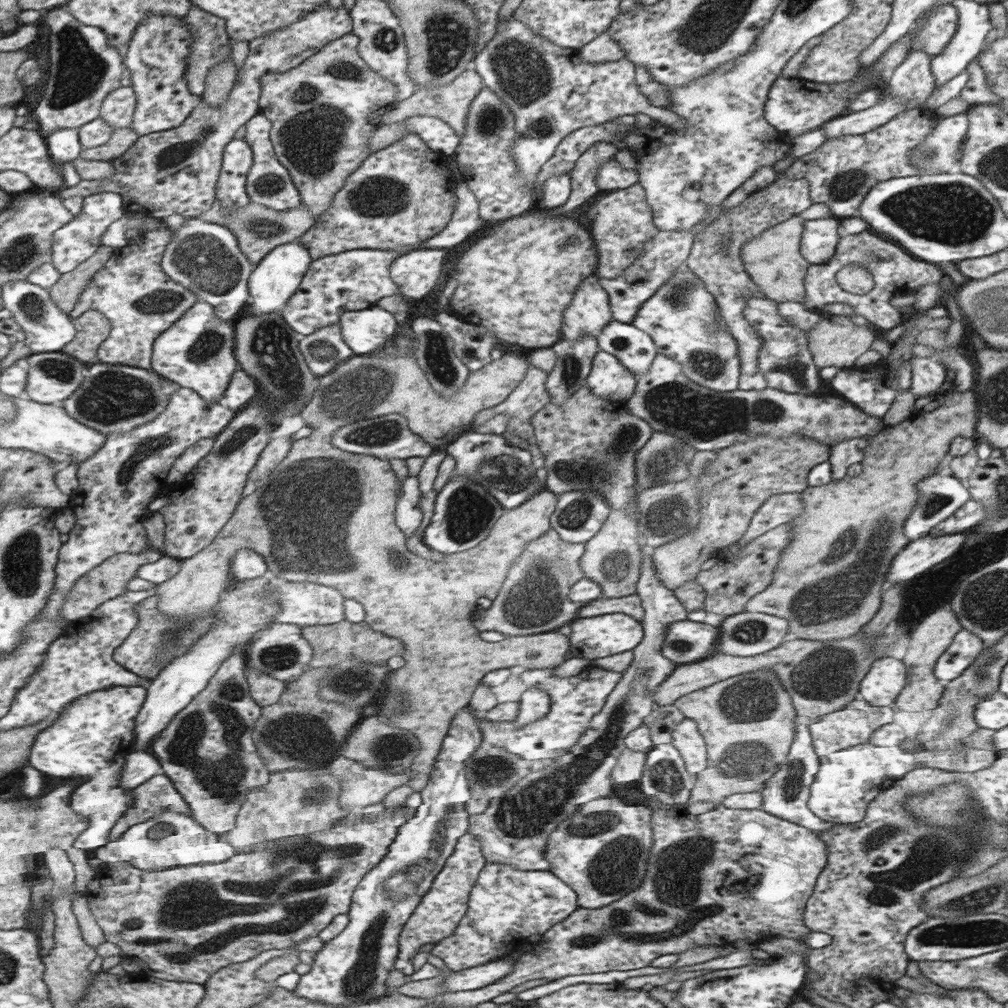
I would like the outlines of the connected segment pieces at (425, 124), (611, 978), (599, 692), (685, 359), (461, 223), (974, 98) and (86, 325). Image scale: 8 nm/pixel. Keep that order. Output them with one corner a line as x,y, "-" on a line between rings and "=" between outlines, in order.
413,116
407,120
407,124
413,128
415,136
419,136
433,152
451,156
455,152
455,148
459,146
461,138
453,132
453,128
449,124
445,124
439,118
=
609,970
609,972
593,972
593,974
575,974
575,976
563,976
557,978
553,982
541,984
537,988
529,988
525,992
515,994
515,998
519,1002
531,1002
531,1000
539,1000
551,992
557,992
565,986
573,986
573,984
613,984
613,982
623,982
627,978
635,978
631,970
=
551,666
549,670
523,670
519,674
519,682
529,690
545,690
547,696
551,698
551,708
547,718
541,718
537,722
531,722
525,728
515,728
515,724
505,722
505,724
491,724
479,720
481,730
485,730
485,746
495,746
495,748
505,748
507,752
521,756
529,762
541,762
541,760
555,760
565,754
579,742
579,738
589,730
591,720
603,710
603,704
607,696
617,688
617,682
621,682
623,672
615,670
599,670
599,668
585,668
581,674
571,676
571,678
561,678
557,676
557,670
=
679,272
673,274
635,314
633,322
629,322
631,326
643,330
645,334
649,334
657,346
657,354
665,354
673,360
677,360
683,366
683,372
687,374
687,378
693,384
699,384
703,388
715,390
715,392
725,392
725,394
733,394
733,390
737,390
739,386
739,376
741,376
741,360
739,360
739,348
735,338
729,332
713,332
709,330
709,324
713,322
713,308
717,306
713,294
709,294
709,290
705,290
703,282
693,276
691,272
=
459,180
453,188
459,206
453,212
451,222
447,224
447,228
441,234
431,236
429,240
421,242
417,248
441,248
447,250
449,246
457,246
463,240
467,240
471,234
475,234
477,230
481,230
485,226
485,220
481,220
479,216
479,202
471,196
467,184
463,180
=
973,58
973,60
967,64
965,72
969,74
969,78
967,78
965,86
961,88
961,92
959,92
959,96
957,96
961,102
965,102
965,104
969,104
969,106
989,104
989,102
991,102
991,104
997,104
997,102
999,102
999,98
993,96
991,90
989,90
989,86
987,86
985,72
983,72
983,68
979,66
979,58
=
89,310
81,318
77,318
75,324
79,334
63,352
75,356
85,364
95,364
99,360
101,346
113,334
113,322
105,316
105,312

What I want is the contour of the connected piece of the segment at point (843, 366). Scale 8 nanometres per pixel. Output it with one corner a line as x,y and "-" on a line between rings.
825,306
823,308
815,308
813,312
817,312
823,320
821,324
809,334
807,338
807,348
813,356
813,362
817,368
825,368
825,366
835,366
839,370
847,370
847,368
853,368
855,360
865,354
869,350
869,344
875,340
875,332
871,332
867,326
853,326
849,322
849,318
837,318
837,316
831,316

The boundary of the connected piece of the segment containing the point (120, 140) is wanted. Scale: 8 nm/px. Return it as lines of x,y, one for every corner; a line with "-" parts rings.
129,126
129,128
117,128
113,134
113,140
107,146
101,146
97,150
85,150
81,154
81,158
85,160
103,160
103,162
111,162
115,158
121,158
123,154
127,154
127,150
137,144
141,140
141,134

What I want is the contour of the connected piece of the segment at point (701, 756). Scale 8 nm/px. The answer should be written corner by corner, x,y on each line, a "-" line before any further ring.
685,718
671,732
671,738
673,738
671,744
679,750
683,762
685,762
685,770
691,776
697,776
697,772
701,772
705,768
705,744
701,738
703,734
697,732
699,728
695,728
695,724
697,722

